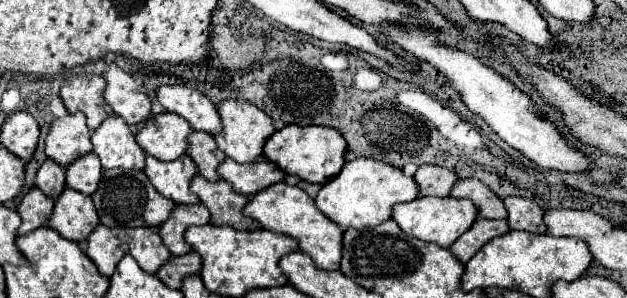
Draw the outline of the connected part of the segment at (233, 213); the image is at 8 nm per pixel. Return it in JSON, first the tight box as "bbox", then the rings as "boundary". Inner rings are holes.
{"bbox":[190,175,252,229],"boundary":[[[196,175],[190,183],[190,191],[196,193],[200,203],[208,207],[212,225],[230,225],[234,229],[250,229],[252,219],[242,213],[242,207],[248,203],[248,197],[234,193],[228,181],[220,179],[210,183],[204,177]]]}

